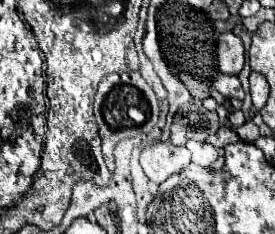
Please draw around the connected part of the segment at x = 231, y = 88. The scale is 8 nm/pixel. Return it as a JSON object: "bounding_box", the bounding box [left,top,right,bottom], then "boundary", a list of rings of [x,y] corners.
{"bounding_box":[214,75,244,99],"boundary":[[[218,75],[218,77],[214,79],[214,89],[220,91],[224,97],[238,97],[238,99],[244,99],[244,89],[242,89],[238,77],[232,77],[232,75]]]}

